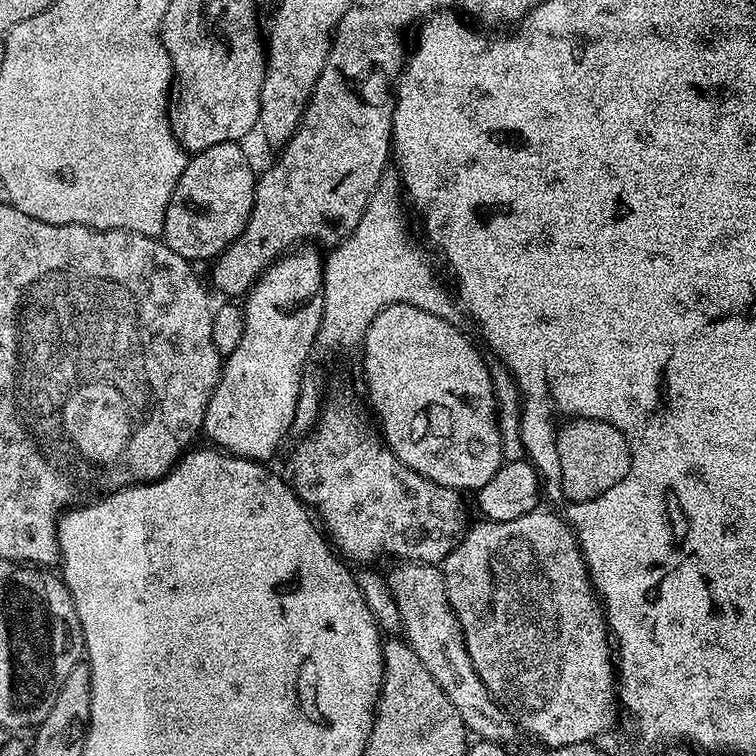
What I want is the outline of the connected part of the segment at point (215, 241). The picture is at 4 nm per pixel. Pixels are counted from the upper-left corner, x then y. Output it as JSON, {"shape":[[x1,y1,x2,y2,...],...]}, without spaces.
{"shape":[[222,142,195,153,182,170,178,186,166,206,162,239,190,262,208,260,225,252,242,234,254,206,257,173,252,173,252,164,236,142]]}

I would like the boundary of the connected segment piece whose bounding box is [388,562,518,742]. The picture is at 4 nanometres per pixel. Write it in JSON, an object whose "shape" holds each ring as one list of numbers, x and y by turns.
{"shape":[[400,562,395,567,388,576,388,588,392,591,392,600,400,615,400,624,404,627,403,639,407,640,414,654,418,654,422,666,430,670,434,682,442,686,442,694,450,698,464,727,473,737,497,742,514,739,518,733,515,719,492,697,490,690,486,690,482,678,478,678,478,670,474,670,474,662,470,662,456,611,448,601,443,571,434,564,411,562]]}

